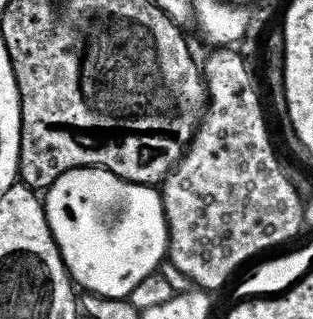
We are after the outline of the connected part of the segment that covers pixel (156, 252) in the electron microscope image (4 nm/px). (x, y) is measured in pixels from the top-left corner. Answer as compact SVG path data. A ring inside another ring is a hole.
M97 167L64 171L45 190L46 222L58 250L64 251L62 261L67 273L83 290L94 287L99 297L126 299L141 281L157 270L154 268L167 256L166 216L161 207L156 207L159 201L160 193L155 186L125 181L112 171ZM97 185L110 190L101 193L94 189ZM106 205L118 213L115 245L110 242L109 227L101 221Z

